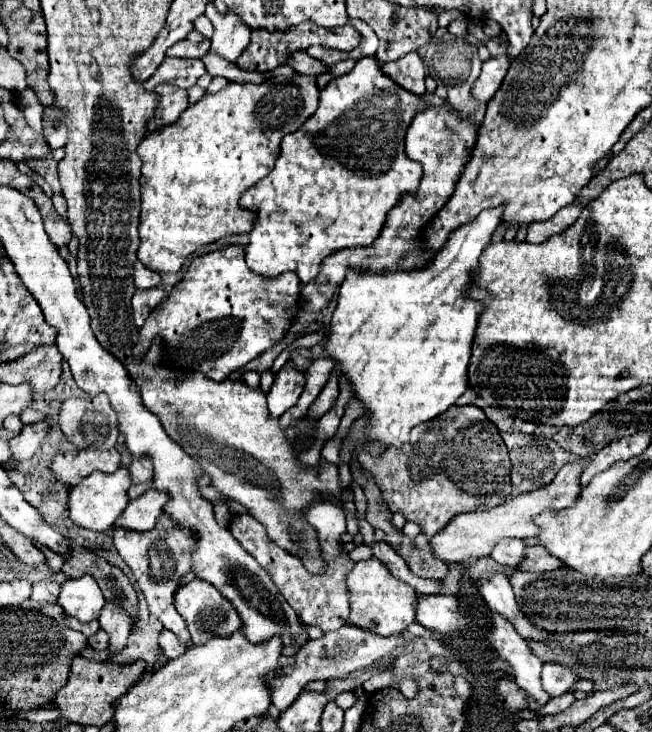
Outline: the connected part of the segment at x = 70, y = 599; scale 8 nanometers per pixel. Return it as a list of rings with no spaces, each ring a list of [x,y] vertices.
[[[90,575],[68,579],[62,583],[62,593],[58,597],[58,605],[66,611],[66,615],[76,617],[82,623],[98,619],[104,607],[104,595]]]

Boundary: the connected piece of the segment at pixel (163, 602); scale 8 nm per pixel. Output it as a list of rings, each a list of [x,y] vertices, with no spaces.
[[[162,513],[158,517],[156,527],[150,531],[144,531],[144,533],[114,527],[114,545],[120,553],[120,557],[134,571],[136,583],[138,583],[140,591],[144,593],[150,613],[156,615],[166,629],[176,633],[184,645],[190,645],[190,635],[188,635],[186,623],[174,607],[174,591],[178,589],[180,579],[186,573],[190,573],[190,569],[192,569],[190,561],[192,561],[192,551],[196,549],[194,533],[190,529],[180,529],[180,525],[176,525],[170,515]]]

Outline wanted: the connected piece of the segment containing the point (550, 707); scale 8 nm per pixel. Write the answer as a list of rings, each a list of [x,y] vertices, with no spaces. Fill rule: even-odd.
[[[567,692],[559,697],[551,698],[536,714],[539,716],[558,714],[570,707],[574,701],[575,697],[573,693]]]

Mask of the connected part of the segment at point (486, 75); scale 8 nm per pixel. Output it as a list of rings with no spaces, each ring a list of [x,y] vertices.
[[[498,55],[498,57],[492,57],[492,59],[484,61],[482,63],[482,73],[472,87],[474,99],[478,99],[482,103],[488,103],[492,99],[492,95],[498,91],[508,67],[510,67],[510,59],[506,55]]]

